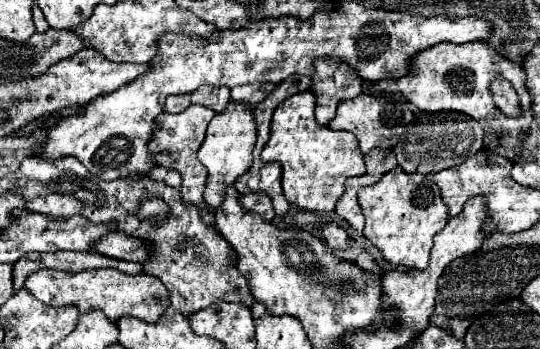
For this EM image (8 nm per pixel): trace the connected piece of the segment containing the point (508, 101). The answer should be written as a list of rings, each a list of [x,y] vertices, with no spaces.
[[[503,78],[493,80],[491,82],[491,94],[493,94],[497,108],[505,116],[509,116],[509,118],[521,118],[523,116],[523,110],[519,106],[519,96],[507,80],[503,80]]]

